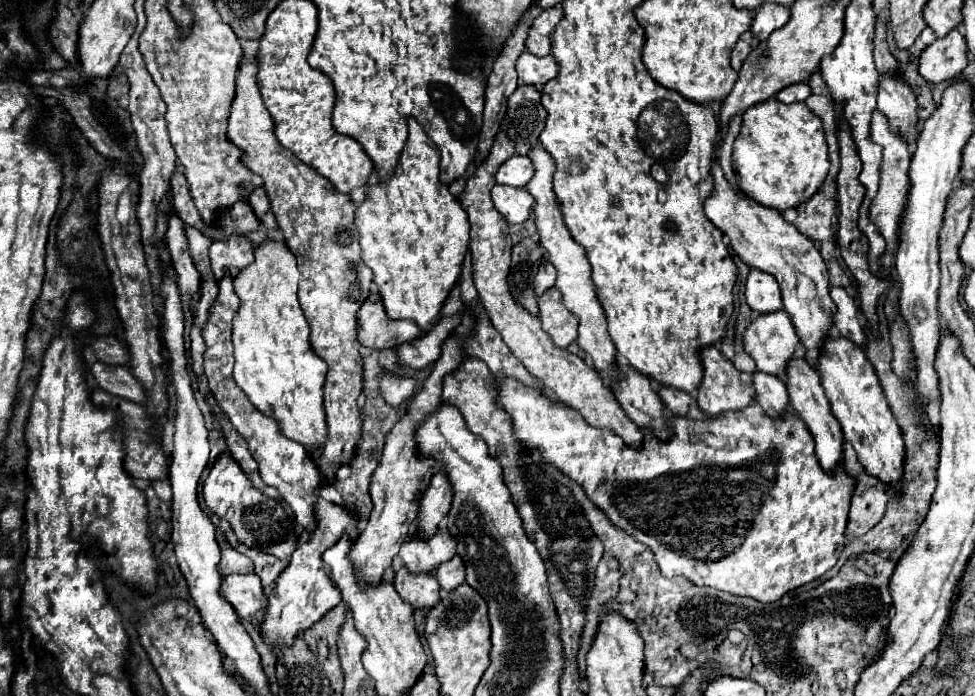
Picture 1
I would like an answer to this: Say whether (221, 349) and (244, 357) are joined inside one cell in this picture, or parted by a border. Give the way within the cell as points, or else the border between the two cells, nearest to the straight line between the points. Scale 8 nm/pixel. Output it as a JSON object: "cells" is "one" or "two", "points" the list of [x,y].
{"cells":"two","points":[[239,298],[239,307],[232,321],[231,340],[234,346],[234,368],[232,375],[237,386],[247,395],[251,404],[259,410]]}

